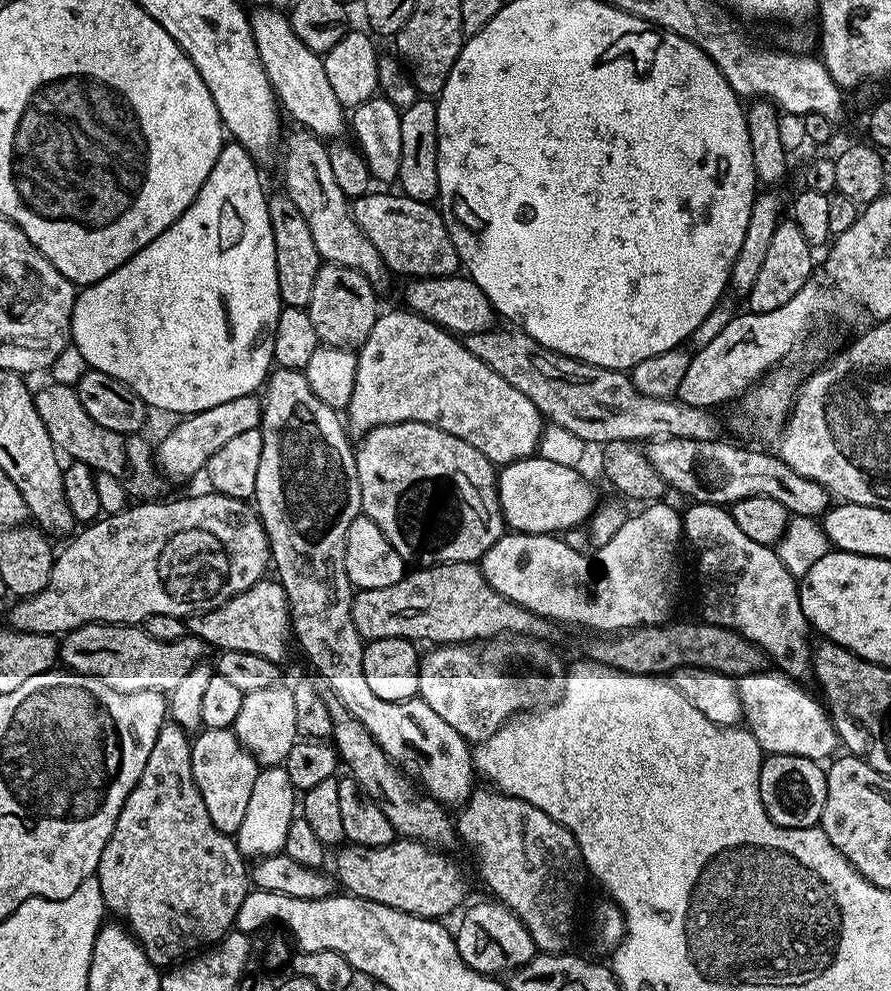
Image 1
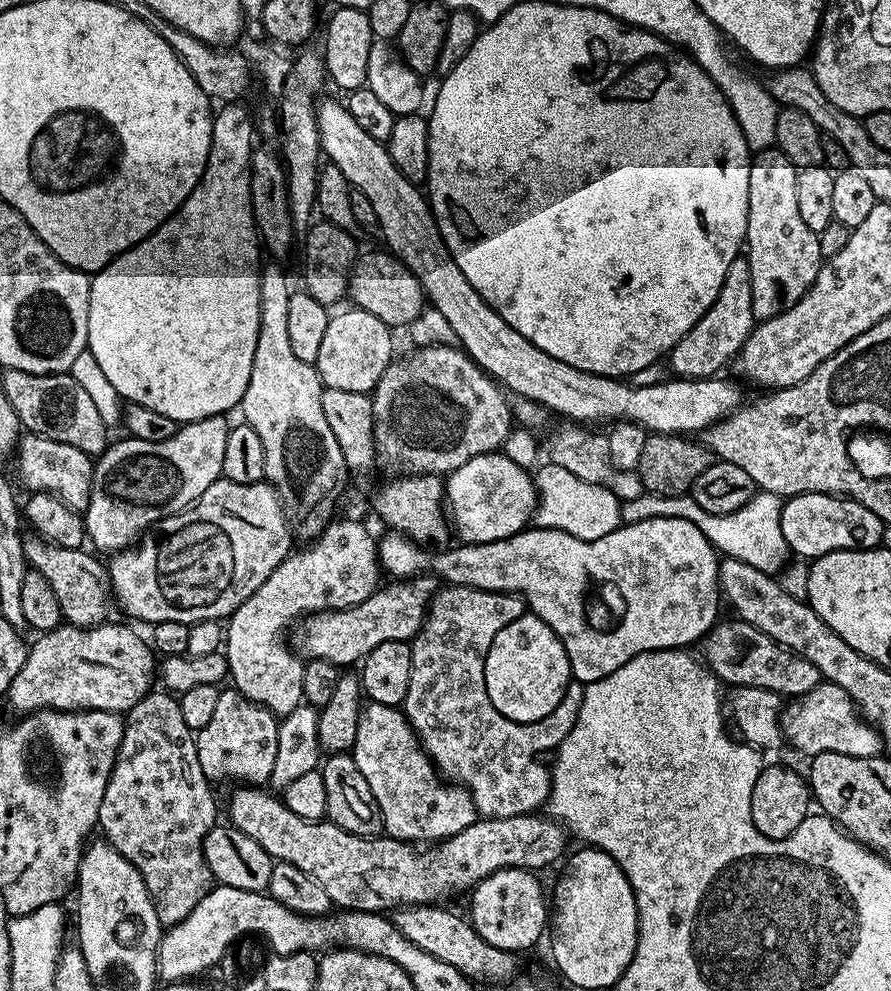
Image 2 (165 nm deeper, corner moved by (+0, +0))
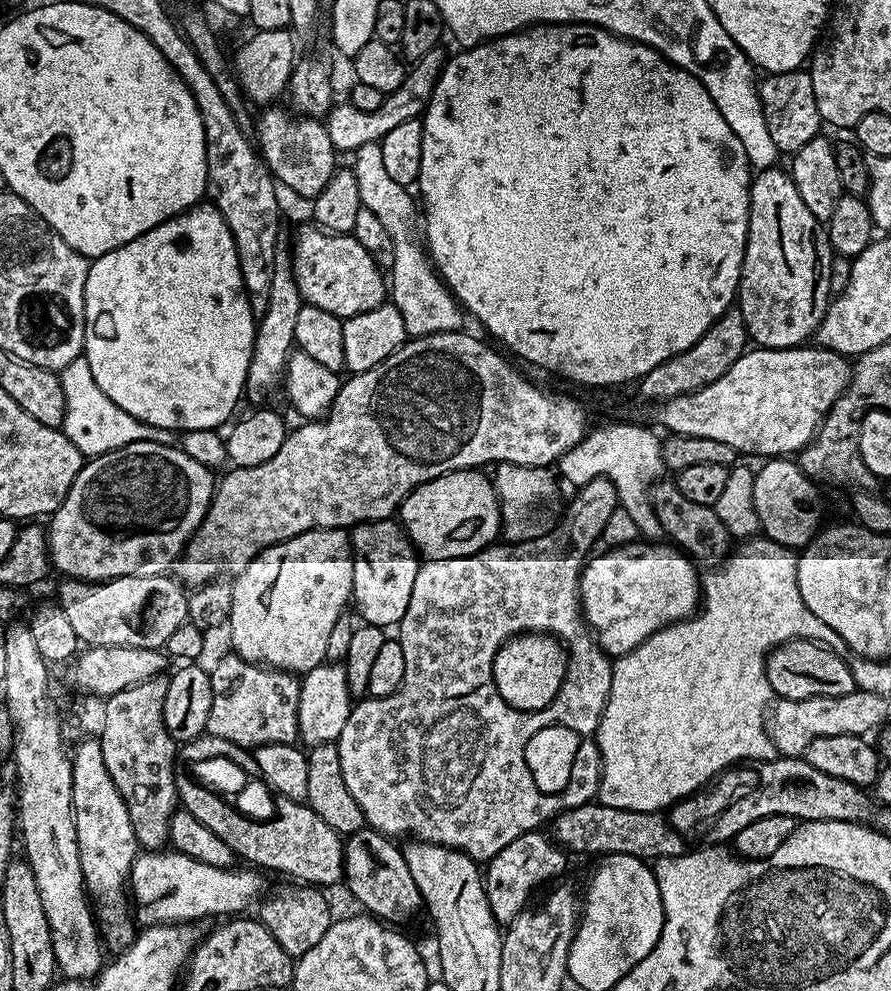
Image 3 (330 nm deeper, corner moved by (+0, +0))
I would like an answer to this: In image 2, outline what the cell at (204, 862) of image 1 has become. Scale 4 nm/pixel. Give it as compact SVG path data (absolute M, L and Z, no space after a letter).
M167 690L147 692L126 713L124 737L116 755L116 765L112 767L112 773L106 782L106 794L102 794L98 828L102 833L103 839L107 840L110 846L114 846L114 850L118 850L118 854L122 854L122 858L126 858L126 862L130 862L135 866L138 874L142 874L142 882L146 882L146 890L154 902L154 910L158 914L161 925L171 926L182 922L182 918L186 918L186 914L190 914L190 910L194 910L194 906L198 906L198 902L202 902L202 898L206 898L208 891L214 887L214 877L210 866L206 866L206 858L204 857L204 839L206 834L211 828L217 827L218 824L218 820L216 820L216 800L212 797L212 788L213 785L206 778L206 774L202 774L202 766L198 766L196 738L193 729L188 728L186 722L182 722L182 710L180 709L179 699Z

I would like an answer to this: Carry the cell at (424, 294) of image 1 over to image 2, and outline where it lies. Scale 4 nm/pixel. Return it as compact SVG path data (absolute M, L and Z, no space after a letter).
M387 250L368 252L365 256L363 253L357 259L348 277L348 296L355 307L374 314L374 318L382 318L393 330L414 323L426 309L426 297L418 278Z

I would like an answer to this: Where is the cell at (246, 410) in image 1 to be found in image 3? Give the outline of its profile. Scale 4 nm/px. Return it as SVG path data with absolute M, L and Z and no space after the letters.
M130 442L130 446L122 446L118 450L110 450L101 456L93 456L80 469L78 478L74 478L74 486L70 486L70 494L62 502L62 506L50 517L48 533L48 551L52 554L52 568L64 573L65 577L74 580L113 580L123 576L162 576L169 571L172 563L181 559L182 553L196 533L196 528L203 522L208 507L212 504L214 491L213 469L202 466L202 462L194 462L190 454L186 454L180 447L158 442Z

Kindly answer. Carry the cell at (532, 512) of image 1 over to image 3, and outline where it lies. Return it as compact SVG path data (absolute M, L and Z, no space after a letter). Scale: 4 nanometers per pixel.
M459 468L456 472L447 472L422 486L418 486L399 506L398 520L417 553L429 560L442 558L462 558L497 543L502 532L500 503L491 479L483 476L483 471L475 468Z

